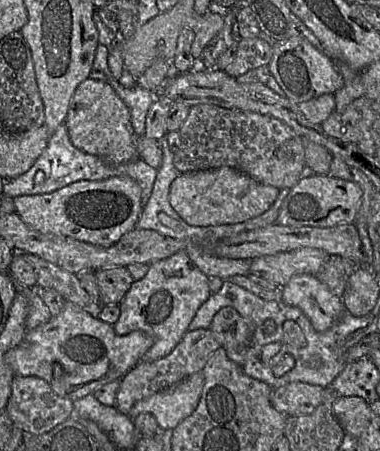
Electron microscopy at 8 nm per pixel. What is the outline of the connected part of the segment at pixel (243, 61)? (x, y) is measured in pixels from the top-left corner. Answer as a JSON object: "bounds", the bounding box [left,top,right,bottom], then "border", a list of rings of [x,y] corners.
{"bounds":[225,38,273,79],"border":[[[262,38],[238,39],[236,45],[236,56],[225,68],[225,72],[235,79],[250,70],[268,66],[272,59],[273,45]]]}

